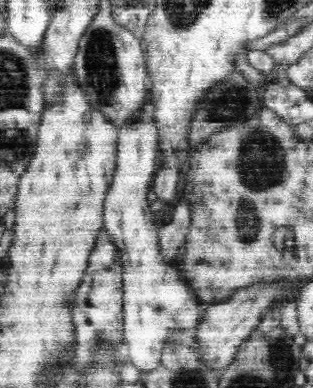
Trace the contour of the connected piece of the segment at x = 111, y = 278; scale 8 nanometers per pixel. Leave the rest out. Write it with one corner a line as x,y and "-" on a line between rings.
105,230
100,231
97,238
96,248
93,249
89,258
89,267
87,268
84,280
80,288
76,291
75,305
73,306
73,321
76,327
76,361
80,369
85,370
89,354
93,351
93,337
99,331
108,331
112,339
116,339
123,346
123,318
122,318
122,267
119,250
113,245
109,234

